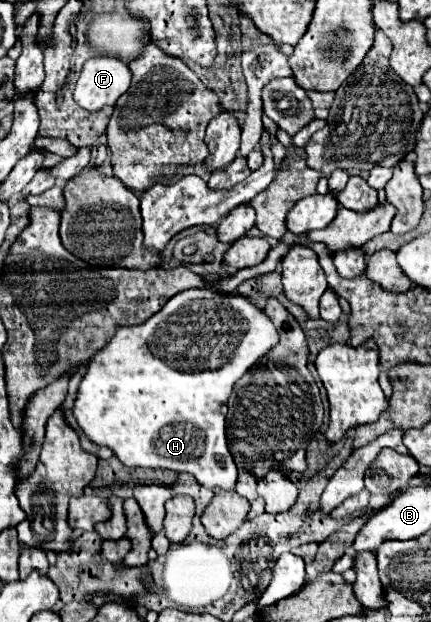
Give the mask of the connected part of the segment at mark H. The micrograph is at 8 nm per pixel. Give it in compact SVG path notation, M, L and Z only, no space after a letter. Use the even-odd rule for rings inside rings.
M183 290L177 296L173 296L155 316L151 316L149 320L145 320L143 324L137 326L121 326L117 328L117 332L113 334L113 338L109 340L109 344L105 344L105 348L101 348L101 352L93 354L91 360L87 362L87 372L79 384L77 390L77 398L73 404L73 416L77 420L77 424L81 426L81 430L85 432L85 436L97 444L97 446L107 446L113 450L113 454L129 468L165 468L165 470L175 470L175 472L189 472L197 478L197 482L205 488L211 490L235 490L235 482L237 482L237 468L233 462L233 456L229 454L227 448L227 438L225 438L225 416L227 416L227 400L231 396L233 384L263 356L267 354L277 342L277 330L273 326L273 322L265 316L263 310L255 308L253 304L249 304L247 298L243 296L229 296L229 294L221 294L221 292L213 292L213 290Z

